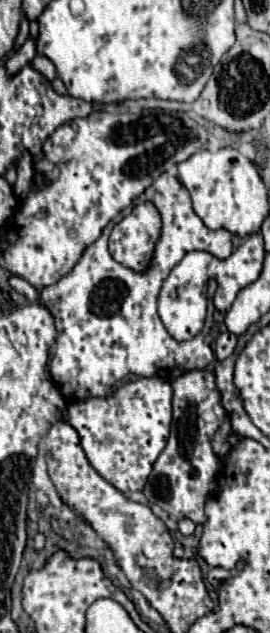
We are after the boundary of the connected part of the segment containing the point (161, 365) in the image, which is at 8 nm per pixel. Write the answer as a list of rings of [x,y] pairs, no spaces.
[[[161,174],[145,190],[143,198],[155,204],[163,220],[163,232],[143,272],[135,272],[113,260],[107,250],[107,240],[113,228],[113,222],[109,222],[101,236],[83,250],[73,270],[59,282],[41,290],[43,306],[49,308],[57,328],[55,356],[51,358],[49,374],[69,404],[95,396],[109,396],[111,386],[129,372],[141,378],[155,376],[173,382],[185,372],[203,370],[215,358],[201,334],[197,340],[187,342],[179,342],[167,334],[157,314],[157,296],[163,280],[187,252],[205,250],[225,260],[229,256],[233,234],[223,228],[209,230],[193,212],[187,188],[173,174]]]

